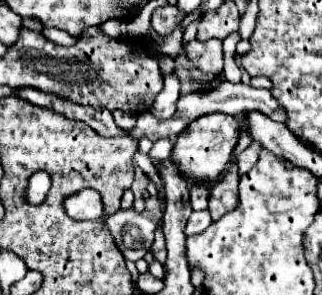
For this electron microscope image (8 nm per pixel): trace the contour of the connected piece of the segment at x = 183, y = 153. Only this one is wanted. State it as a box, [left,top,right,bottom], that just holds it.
[171,113,239,183]

